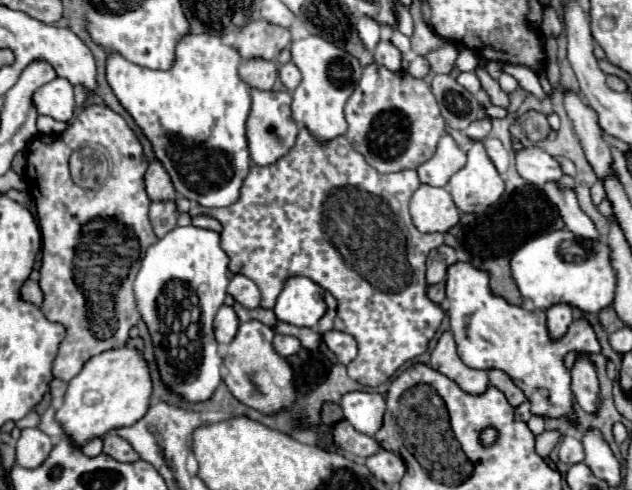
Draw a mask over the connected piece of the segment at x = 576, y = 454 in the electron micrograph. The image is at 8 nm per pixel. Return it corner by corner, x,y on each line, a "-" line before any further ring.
564,436
564,440
560,442
560,452
558,452
560,460
566,464
578,464
584,460
584,448
582,442
574,436

